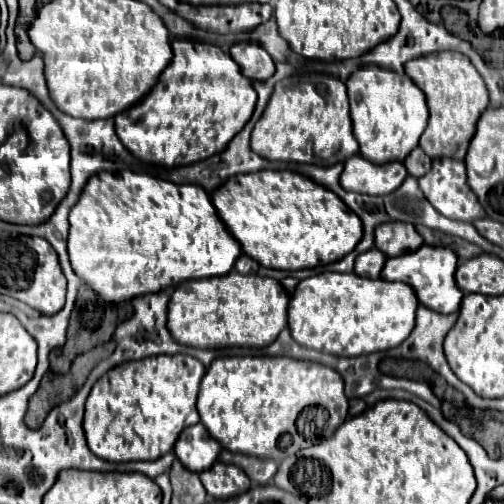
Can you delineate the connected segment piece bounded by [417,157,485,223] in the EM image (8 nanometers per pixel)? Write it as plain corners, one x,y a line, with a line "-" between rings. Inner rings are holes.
437,157
433,159
431,171
423,177
417,179
421,191
425,193
425,197
429,199
431,205
435,205
437,211
441,211
441,215
449,217
449,219
457,219
457,221
477,221
485,217
483,207
479,207
479,201
475,197
475,193
469,189
467,179
465,179
465,163
457,161
457,159
443,159

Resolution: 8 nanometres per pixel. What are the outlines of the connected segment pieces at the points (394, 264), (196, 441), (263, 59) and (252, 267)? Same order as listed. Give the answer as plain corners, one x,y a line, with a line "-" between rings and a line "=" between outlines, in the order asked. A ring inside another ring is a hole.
423,245
417,251
411,251
407,255
387,259
381,277
387,281
409,283
415,289
419,301
437,313
455,313
459,311
463,301
463,291
455,283
455,269
457,269
457,253
453,249
=
201,423
183,429
181,437
175,443
177,459
195,473
201,473
211,467
211,463
217,461
219,451
221,445
207,433
=
247,41
235,43
229,53
241,67
243,75
247,75
249,79
263,81
275,73
275,63
271,55
267,55
267,51
259,47
259,43
247,43
=
241,255
239,259
237,259
237,263
235,263
235,271
237,273
257,273
257,269
259,269
259,263
257,261
253,261
249,255

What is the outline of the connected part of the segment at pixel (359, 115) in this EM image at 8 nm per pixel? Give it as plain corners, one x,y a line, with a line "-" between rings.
363,65
347,79
353,133
359,141
359,153
371,163
403,161
419,143
427,127
429,111
425,93
407,77
379,65

